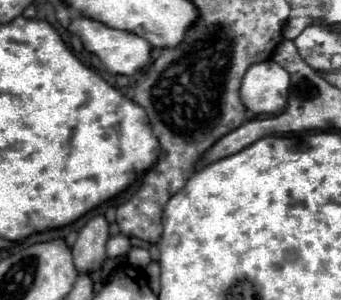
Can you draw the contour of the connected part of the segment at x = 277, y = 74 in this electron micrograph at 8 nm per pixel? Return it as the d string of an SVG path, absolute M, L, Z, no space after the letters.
M273 60L249 66L241 84L241 100L255 114L279 114L289 98L289 72Z

